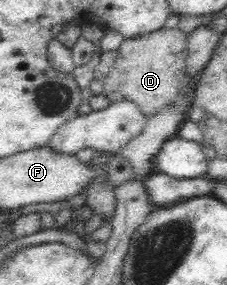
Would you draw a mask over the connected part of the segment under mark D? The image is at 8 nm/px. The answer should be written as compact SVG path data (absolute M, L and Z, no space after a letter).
M161 28L151 33L144 33L124 39L117 48L117 57L105 79L102 93L110 103L126 99L138 105L146 117L153 116L165 105L173 103L175 94L181 91L193 94L197 76L188 79L185 72L187 61L188 34L177 28Z

